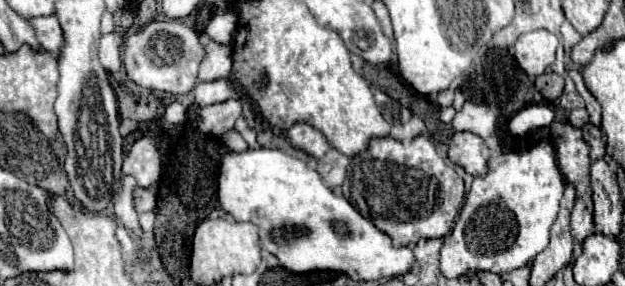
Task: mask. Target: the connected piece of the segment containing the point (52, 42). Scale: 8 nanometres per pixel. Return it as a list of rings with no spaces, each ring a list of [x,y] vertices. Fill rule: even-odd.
[[[57,16],[33,18],[31,24],[33,24],[35,32],[37,32],[37,40],[39,40],[41,48],[47,50],[47,52],[51,52],[51,54],[59,54],[61,48],[65,46],[65,36],[61,32]]]

